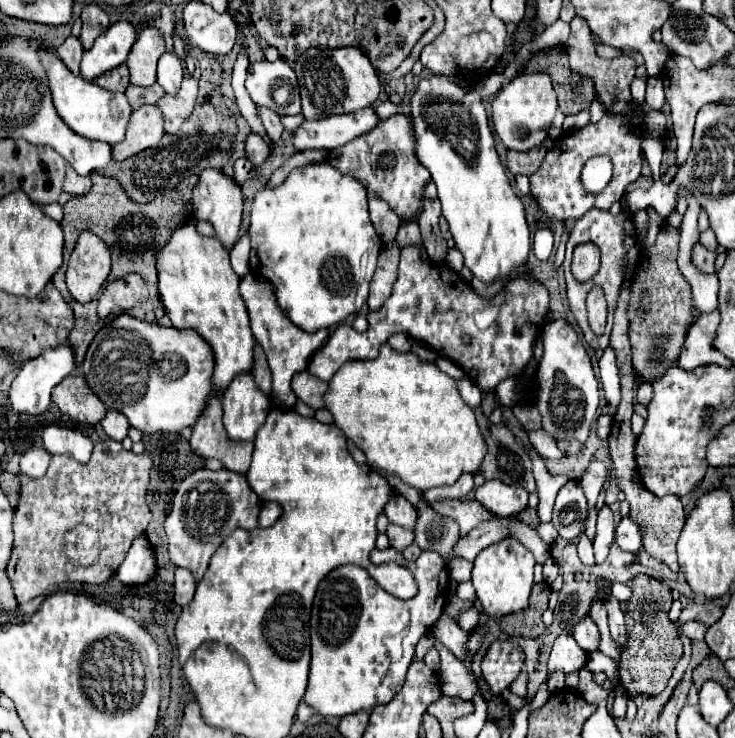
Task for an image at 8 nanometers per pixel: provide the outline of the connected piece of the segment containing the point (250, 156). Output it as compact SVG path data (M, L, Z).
M250 132L246 136L246 160L250 160L256 168L262 166L264 162L268 162L268 158L272 156L272 144L268 144L260 134Z

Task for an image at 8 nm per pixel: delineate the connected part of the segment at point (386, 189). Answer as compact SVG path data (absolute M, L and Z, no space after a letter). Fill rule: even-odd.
M396 114L388 120L382 120L372 132L344 144L342 148L334 148L328 152L328 162L342 174L354 176L364 184L366 190L376 192L380 200L384 200L402 220L414 220L422 208L422 190L430 180L430 172L418 164L414 156L414 128L408 116Z

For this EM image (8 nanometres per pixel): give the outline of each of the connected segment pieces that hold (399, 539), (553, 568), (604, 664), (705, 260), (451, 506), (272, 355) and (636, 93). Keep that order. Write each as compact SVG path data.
M390 524L386 534L388 534L388 540L390 540L390 546L394 550L398 550L398 552L402 552L404 548L408 548L414 542L414 532L410 528L402 528L402 526Z
M550 557L544 564L543 564L543 574L545 581L548 582L548 584L551 584L556 577L559 574L559 566L558 564L553 560L552 557Z
M592 652L592 654L588 656L586 668L588 668L588 670L592 670L592 672L606 672L606 674L608 674L608 678L610 678L610 682L612 682L614 686L618 686L618 684L620 684L618 674L616 674L616 664L614 664L608 656L604 656L602 652Z
M700 242L694 246L692 264L694 264L700 272L712 274L712 272L714 272L714 258L716 258L716 254L714 254L714 252L708 252Z
M446 500L446 502L432 504L432 508L438 514L442 514L446 518L452 518L460 526L460 538L466 536L470 530L478 528L480 522L498 520L494 514L490 514L488 508L484 508L476 500L472 500L472 502L468 502L468 500L466 502L462 502L462 500Z
M248 272L242 278L240 294L242 294L242 298L246 302L246 308L248 308L254 338L262 346L262 350L268 358L268 366L272 370L272 400L274 400L274 406L292 408L294 402L296 402L296 396L290 388L290 380L296 372L302 372L308 366L310 356L326 342L330 332L328 330L318 330L318 332L310 334L310 332L304 332L302 328L298 328L296 324L292 324L286 318L286 314L278 308L272 284L268 280L262 280L260 276L254 276L254 272Z
M636 78L632 82L632 100L634 100L636 106L642 106L644 104L644 90L646 90L646 80Z

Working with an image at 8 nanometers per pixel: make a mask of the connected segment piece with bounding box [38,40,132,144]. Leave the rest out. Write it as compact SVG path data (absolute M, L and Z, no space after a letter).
M38 40L38 56L40 62L46 70L48 76L48 86L52 92L52 102L54 108L58 112L58 116L66 122L66 126L76 132L82 138L88 140L100 140L100 142L108 142L108 144L118 144L124 140L128 122L130 122L130 114L132 108L126 100L126 96L122 92L108 92L104 88L100 88L98 84L90 84L84 82L80 76L74 76L66 64L62 64L62 60L56 56L56 50L44 42Z

